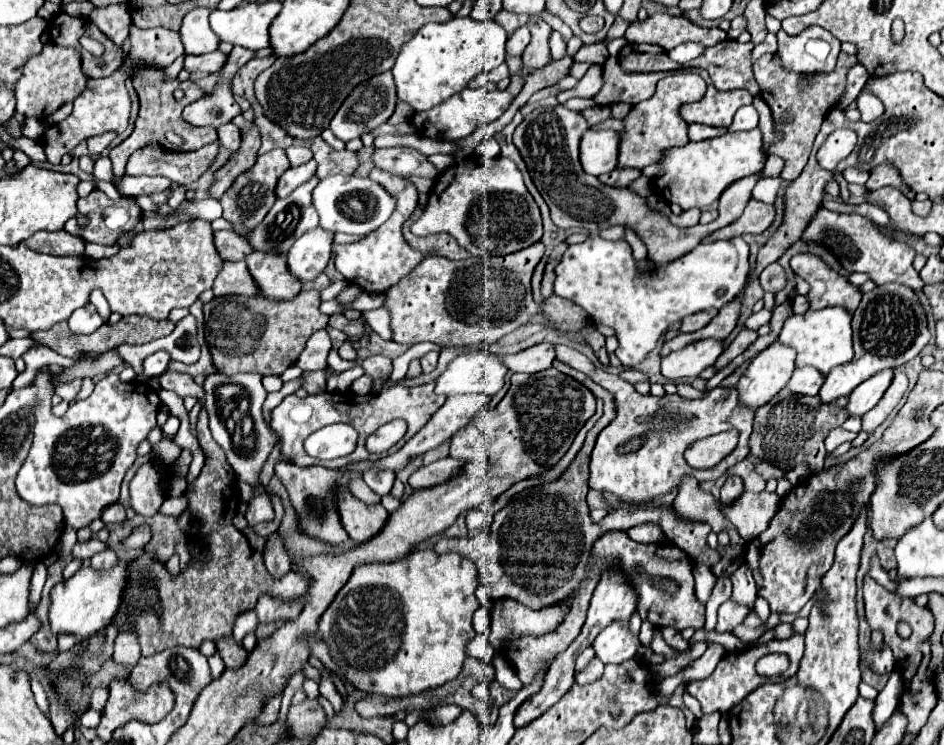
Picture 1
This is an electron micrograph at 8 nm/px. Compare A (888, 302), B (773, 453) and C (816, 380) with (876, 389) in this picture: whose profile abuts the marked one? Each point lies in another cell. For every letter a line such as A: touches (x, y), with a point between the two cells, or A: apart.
A: touches (870, 377)
B: touches (847, 406)
C: apart

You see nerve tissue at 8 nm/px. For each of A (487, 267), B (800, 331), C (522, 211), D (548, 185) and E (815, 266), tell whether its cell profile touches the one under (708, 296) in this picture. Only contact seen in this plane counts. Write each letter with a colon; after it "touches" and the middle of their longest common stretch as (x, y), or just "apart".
A: touches (577, 304)
B: apart
C: apart
D: touches (678, 257)
E: apart

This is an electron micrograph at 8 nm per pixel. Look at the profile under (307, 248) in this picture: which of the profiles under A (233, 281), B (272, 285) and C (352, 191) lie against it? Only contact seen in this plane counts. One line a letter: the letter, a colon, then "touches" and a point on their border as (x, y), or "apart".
A: apart
B: touches (290, 271)
C: touches (327, 229)

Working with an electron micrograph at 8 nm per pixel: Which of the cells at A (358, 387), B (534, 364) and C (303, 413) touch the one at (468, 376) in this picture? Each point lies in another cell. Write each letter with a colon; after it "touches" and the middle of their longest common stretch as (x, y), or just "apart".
A: apart
B: touches (505, 362)
C: touches (438, 393)

